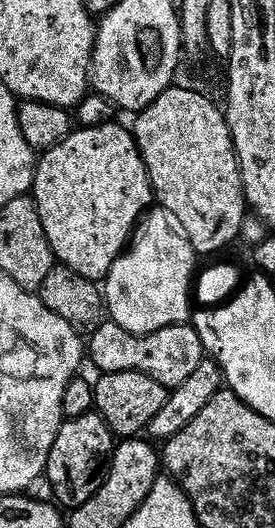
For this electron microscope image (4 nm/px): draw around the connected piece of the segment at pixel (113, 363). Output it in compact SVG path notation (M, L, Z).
M104 320L94 333L87 337L87 357L101 373L111 371L143 371L159 384L172 387L183 383L203 359L201 340L192 324L182 323L159 327L150 333L132 333L111 320Z

